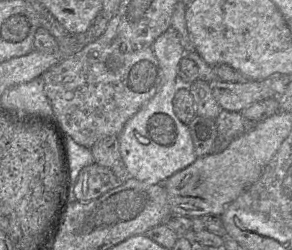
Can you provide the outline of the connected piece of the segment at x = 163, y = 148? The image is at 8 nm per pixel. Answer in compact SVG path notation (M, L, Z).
M171 27L152 44L162 76L156 94L144 104L124 125L118 135L120 153L130 177L146 183L163 183L173 174L191 165L198 157L195 153L188 125L176 116L173 99L181 87L178 68L186 55L178 34Z

